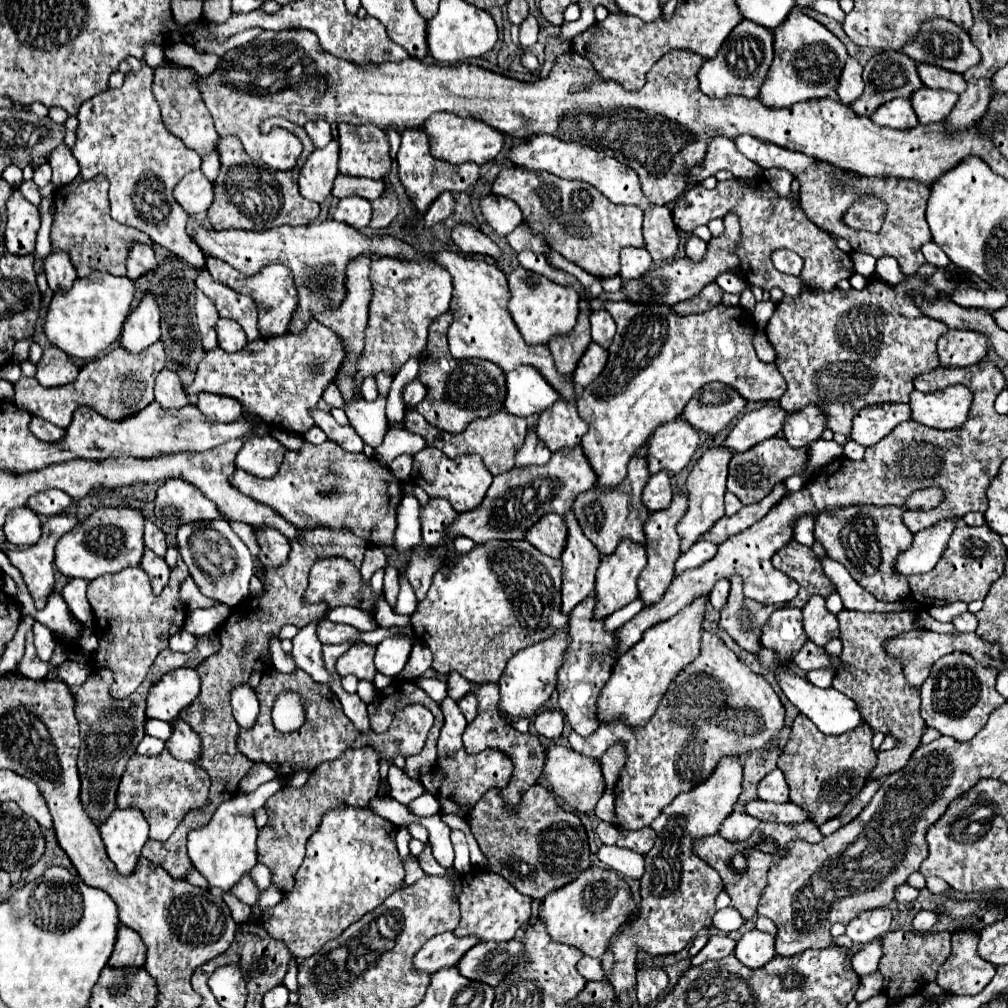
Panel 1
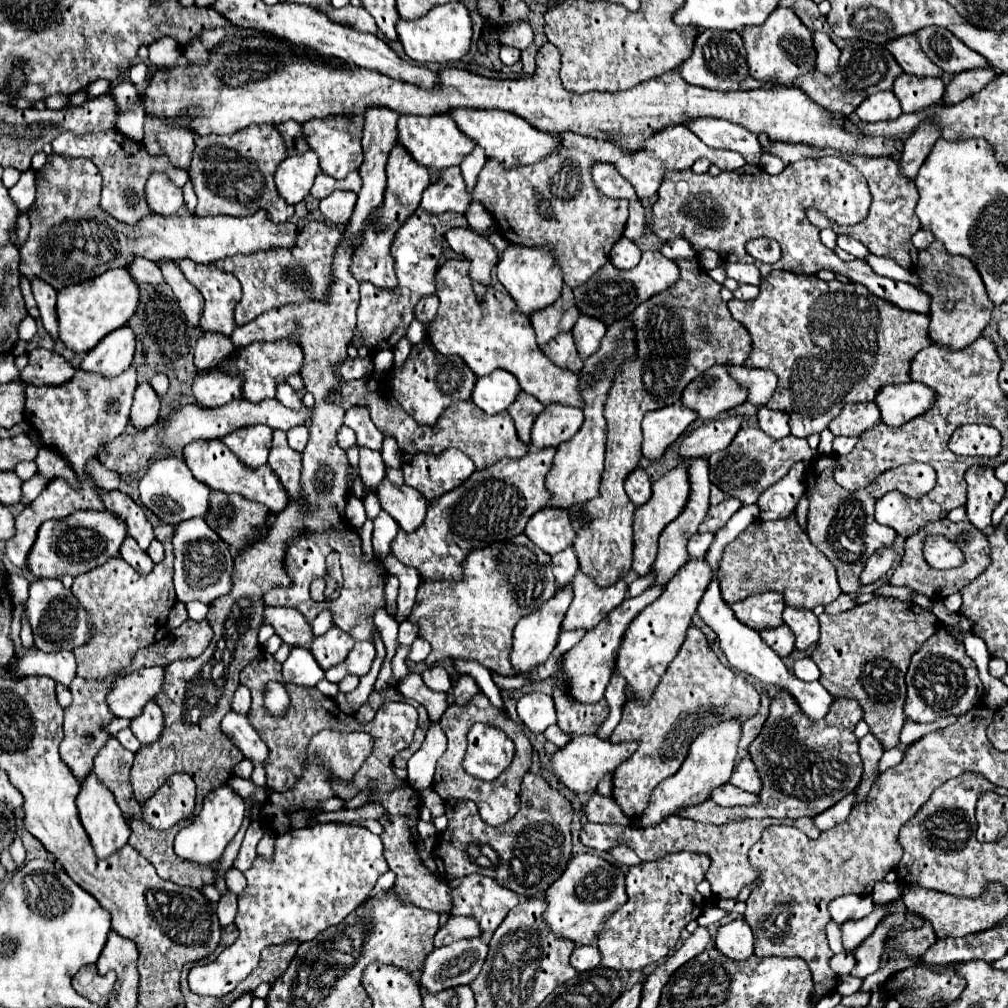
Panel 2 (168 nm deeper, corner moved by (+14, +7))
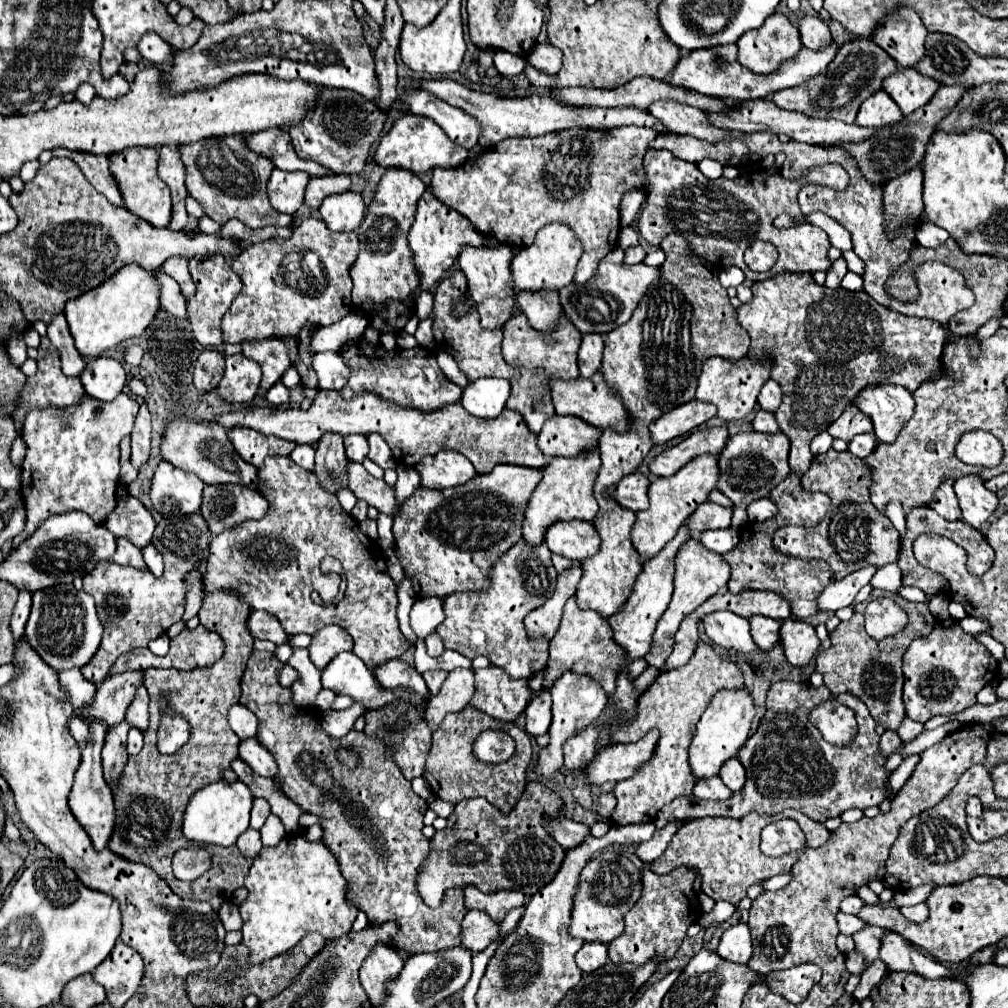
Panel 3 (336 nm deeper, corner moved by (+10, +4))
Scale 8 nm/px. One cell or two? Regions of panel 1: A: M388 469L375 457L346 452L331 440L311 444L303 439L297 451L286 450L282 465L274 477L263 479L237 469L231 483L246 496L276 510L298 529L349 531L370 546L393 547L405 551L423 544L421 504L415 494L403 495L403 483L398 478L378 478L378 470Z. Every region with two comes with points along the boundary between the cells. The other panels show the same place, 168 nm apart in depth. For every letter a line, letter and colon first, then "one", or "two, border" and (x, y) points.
A: two, border (403, 495), (397, 507), (393, 547)

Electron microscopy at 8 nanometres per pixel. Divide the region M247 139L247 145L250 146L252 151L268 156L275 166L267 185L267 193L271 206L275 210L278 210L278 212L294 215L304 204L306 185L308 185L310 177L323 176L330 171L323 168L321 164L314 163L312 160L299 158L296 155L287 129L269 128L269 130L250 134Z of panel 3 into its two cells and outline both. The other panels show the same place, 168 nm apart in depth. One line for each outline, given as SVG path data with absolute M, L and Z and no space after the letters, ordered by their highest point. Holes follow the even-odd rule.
M269 128L248 135L248 146L254 152L268 156L275 168L283 171L307 172L309 177L323 176L330 171L312 160L299 158L287 129Z
M275 168L267 185L271 206L278 212L294 215L304 204L308 181L307 172Z

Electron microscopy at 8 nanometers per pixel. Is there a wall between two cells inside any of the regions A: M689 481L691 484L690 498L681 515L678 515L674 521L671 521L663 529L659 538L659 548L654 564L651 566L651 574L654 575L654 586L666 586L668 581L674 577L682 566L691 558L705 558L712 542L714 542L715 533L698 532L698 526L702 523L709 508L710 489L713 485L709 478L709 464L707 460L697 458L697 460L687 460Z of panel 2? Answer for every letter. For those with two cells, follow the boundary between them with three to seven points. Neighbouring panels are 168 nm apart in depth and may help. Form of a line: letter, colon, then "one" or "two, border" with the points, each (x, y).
A: two, border (697, 532), (686, 543), (686, 550), (690, 558)

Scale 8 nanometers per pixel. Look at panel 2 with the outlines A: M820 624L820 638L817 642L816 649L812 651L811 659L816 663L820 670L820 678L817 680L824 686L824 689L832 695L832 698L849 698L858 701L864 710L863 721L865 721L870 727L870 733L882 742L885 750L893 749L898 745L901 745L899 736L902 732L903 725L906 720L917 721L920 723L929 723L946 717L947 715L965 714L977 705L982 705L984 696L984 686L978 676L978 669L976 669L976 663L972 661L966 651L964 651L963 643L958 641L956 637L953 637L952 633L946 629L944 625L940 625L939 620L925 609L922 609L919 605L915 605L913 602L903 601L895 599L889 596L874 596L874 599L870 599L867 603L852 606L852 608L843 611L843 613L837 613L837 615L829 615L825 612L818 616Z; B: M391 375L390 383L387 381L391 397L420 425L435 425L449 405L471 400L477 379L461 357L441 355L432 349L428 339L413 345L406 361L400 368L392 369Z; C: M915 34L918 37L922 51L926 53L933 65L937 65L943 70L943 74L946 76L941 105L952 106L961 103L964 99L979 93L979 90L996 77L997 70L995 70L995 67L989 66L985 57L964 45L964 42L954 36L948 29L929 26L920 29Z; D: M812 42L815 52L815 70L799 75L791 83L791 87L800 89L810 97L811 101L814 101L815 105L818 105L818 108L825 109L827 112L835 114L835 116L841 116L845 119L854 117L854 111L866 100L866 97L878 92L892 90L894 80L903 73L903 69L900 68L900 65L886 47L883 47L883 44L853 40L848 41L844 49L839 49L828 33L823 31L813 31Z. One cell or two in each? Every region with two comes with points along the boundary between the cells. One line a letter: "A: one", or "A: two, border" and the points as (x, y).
A: two, border (939, 624), (909, 658), (904, 676), (906, 694), (903, 702), (903, 712), (907, 719)
B: one
C: two, border (989, 67), (972, 68), (946, 77)
D: two, border (841, 49), (836, 67), (831, 73), (815, 70)

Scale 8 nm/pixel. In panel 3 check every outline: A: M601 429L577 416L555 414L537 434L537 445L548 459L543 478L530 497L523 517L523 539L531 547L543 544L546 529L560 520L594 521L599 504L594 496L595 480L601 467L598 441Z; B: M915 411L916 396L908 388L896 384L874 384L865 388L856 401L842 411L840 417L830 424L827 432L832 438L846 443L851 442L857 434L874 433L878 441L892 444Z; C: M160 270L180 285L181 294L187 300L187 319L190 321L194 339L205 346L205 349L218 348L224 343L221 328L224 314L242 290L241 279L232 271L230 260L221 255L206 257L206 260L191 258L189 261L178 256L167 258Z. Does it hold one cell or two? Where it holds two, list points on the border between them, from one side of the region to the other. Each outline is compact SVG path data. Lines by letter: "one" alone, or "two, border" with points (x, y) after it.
A: two, border (597, 444), (583, 449), (571, 457), (557, 455), (548, 460)
B: two, border (853, 404), (870, 419), (873, 425), (873, 432)
C: two, border (189, 261), (188, 271), (195, 291), (194, 295), (187, 301)

